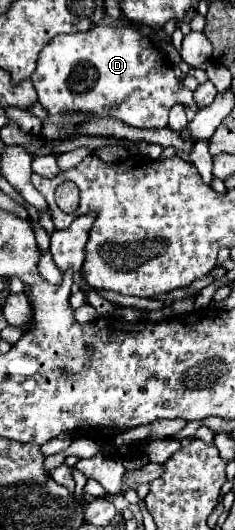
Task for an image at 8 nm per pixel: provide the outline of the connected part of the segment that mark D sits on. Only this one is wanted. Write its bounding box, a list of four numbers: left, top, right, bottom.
[30,26,198,140]

